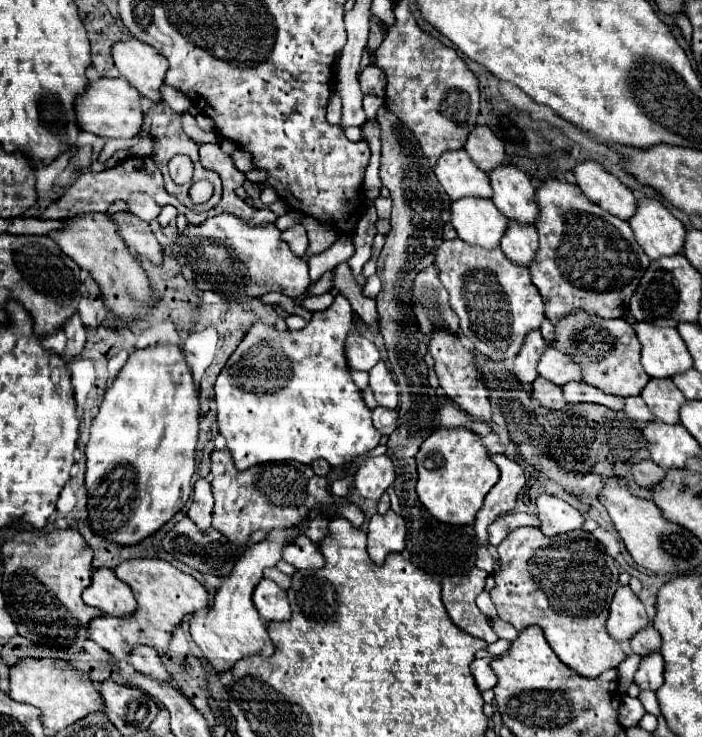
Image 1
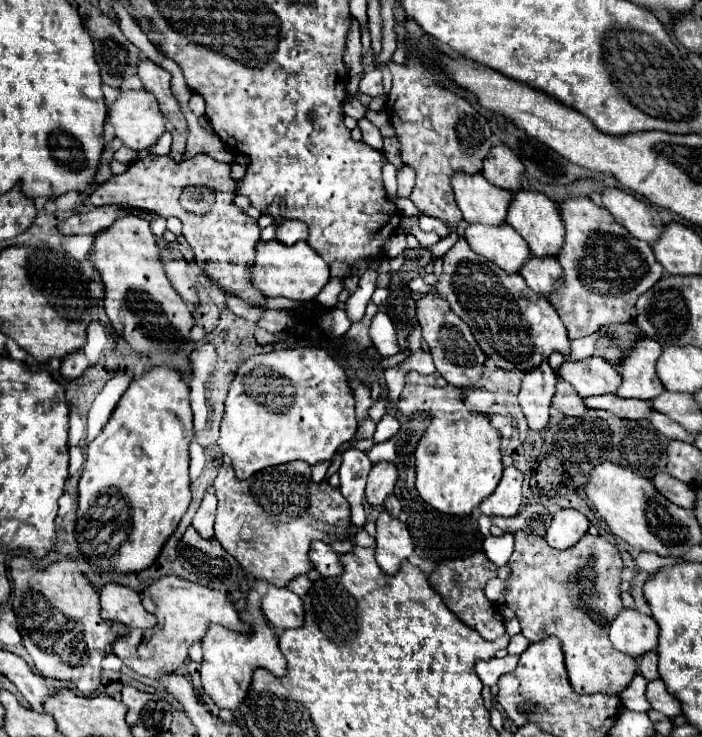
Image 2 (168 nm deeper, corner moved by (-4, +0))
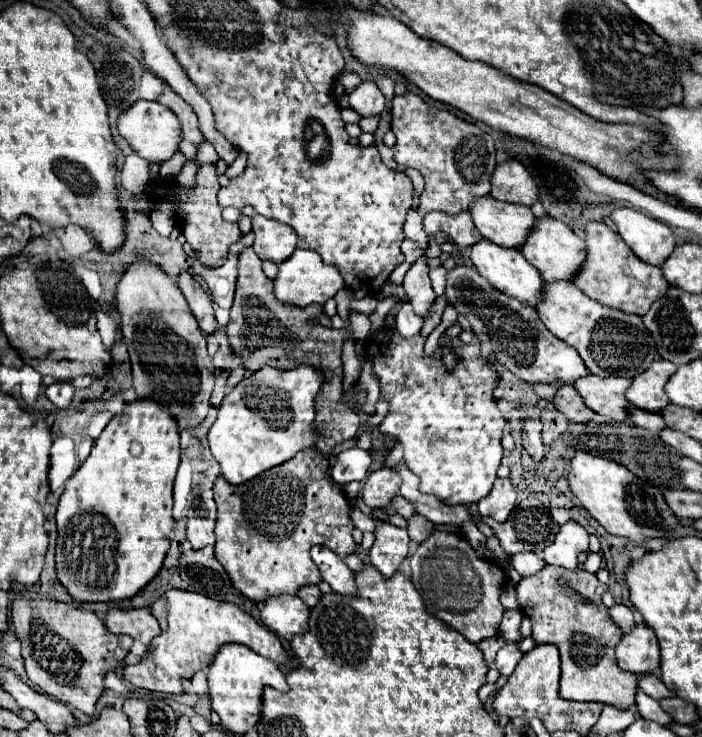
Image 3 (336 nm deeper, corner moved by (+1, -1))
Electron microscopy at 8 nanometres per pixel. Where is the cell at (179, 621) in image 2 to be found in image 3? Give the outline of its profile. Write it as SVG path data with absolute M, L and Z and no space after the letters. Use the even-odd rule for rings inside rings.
M169 590L151 606L151 612L159 620L161 636L149 646L149 654L137 666L123 668L123 678L135 688L165 694L183 694L183 680L191 680L195 672L211 666L215 650L219 650L223 644L243 644L277 664L291 662L291 656L283 648L279 636L255 622L235 604L217 602L197 592Z

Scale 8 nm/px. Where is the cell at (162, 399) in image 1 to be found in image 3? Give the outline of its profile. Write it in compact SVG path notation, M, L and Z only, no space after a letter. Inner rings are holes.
M151 400L125 404L123 412L105 426L85 464L67 480L57 506L55 572L77 602L117 602L133 598L163 566L173 532L173 480L179 466L179 432L167 408Z

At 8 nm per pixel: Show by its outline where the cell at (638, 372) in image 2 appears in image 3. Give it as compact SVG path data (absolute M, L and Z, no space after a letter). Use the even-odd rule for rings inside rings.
M655 360L643 374L639 374L627 390L627 400L641 410L661 412L669 400L665 394L667 380L675 374L675 364L669 360Z

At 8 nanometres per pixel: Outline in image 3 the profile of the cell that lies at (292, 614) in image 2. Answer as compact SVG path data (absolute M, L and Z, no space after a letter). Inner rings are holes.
M281 594L261 604L261 622L279 636L295 636L307 632L309 612L301 598Z

